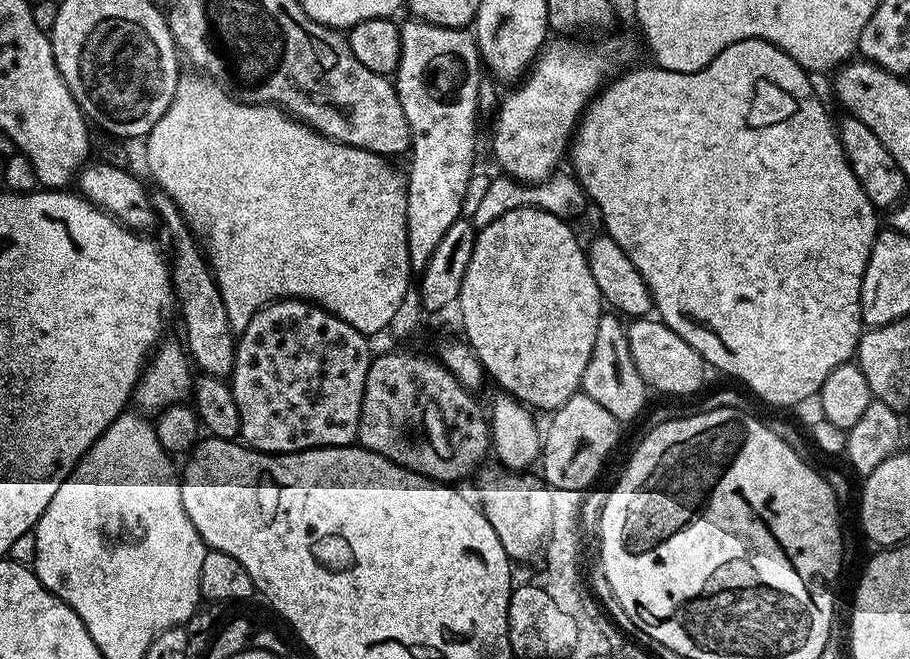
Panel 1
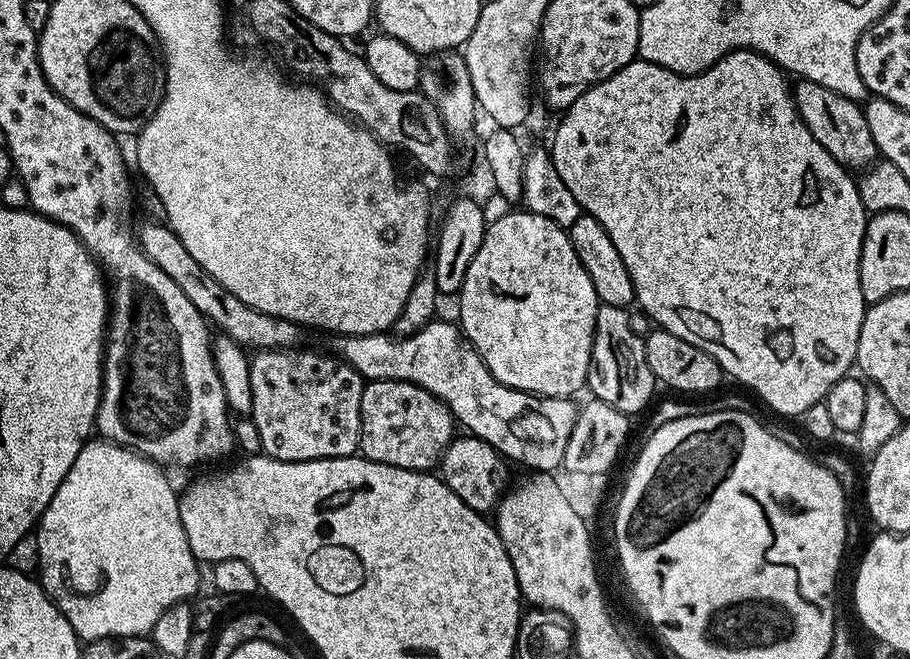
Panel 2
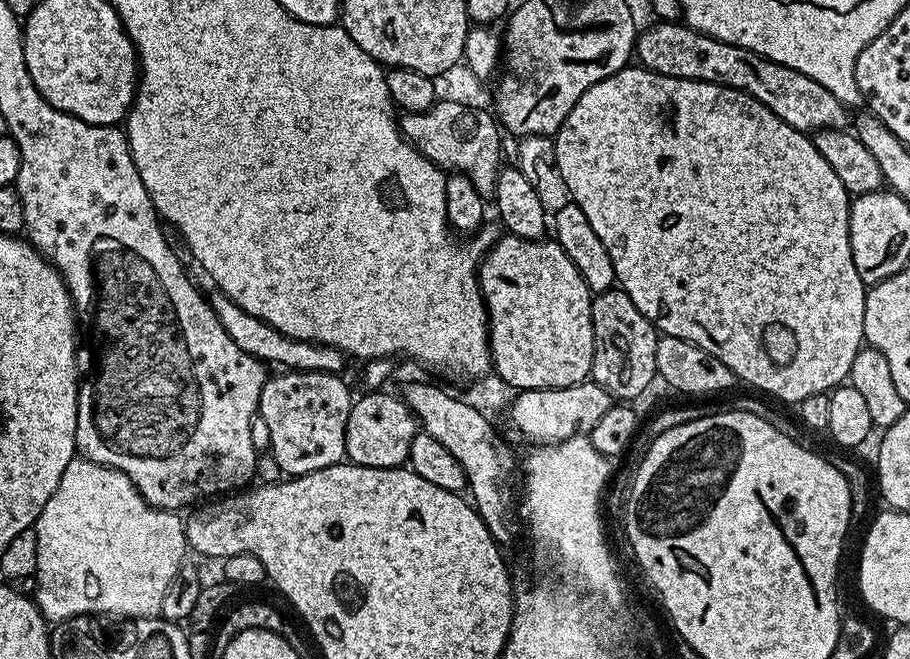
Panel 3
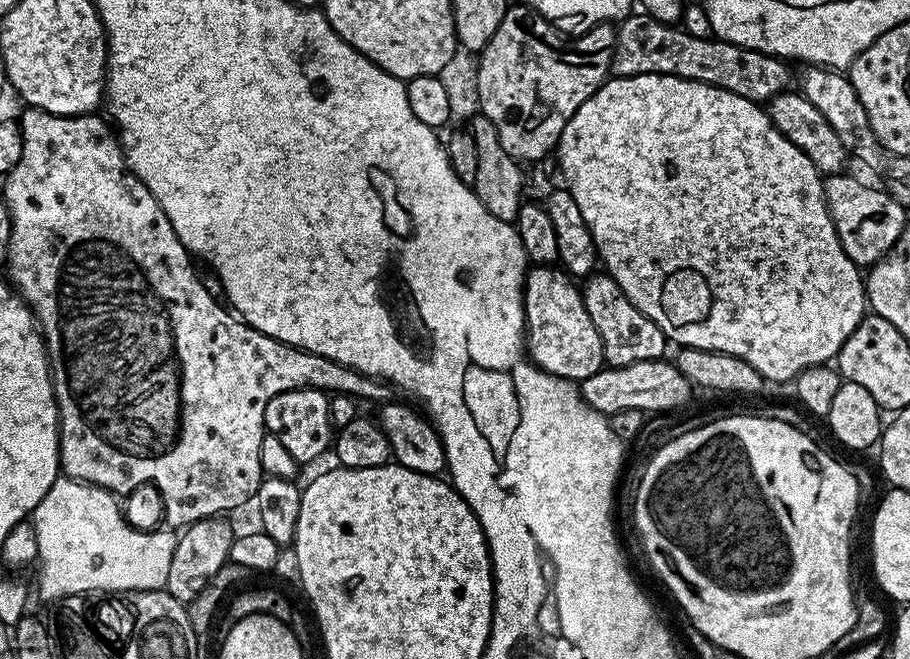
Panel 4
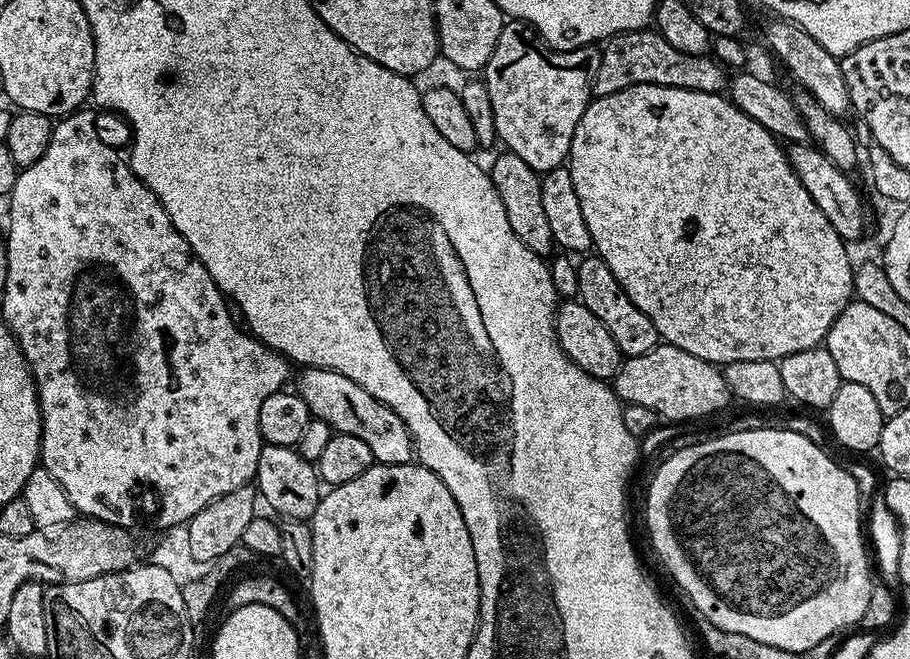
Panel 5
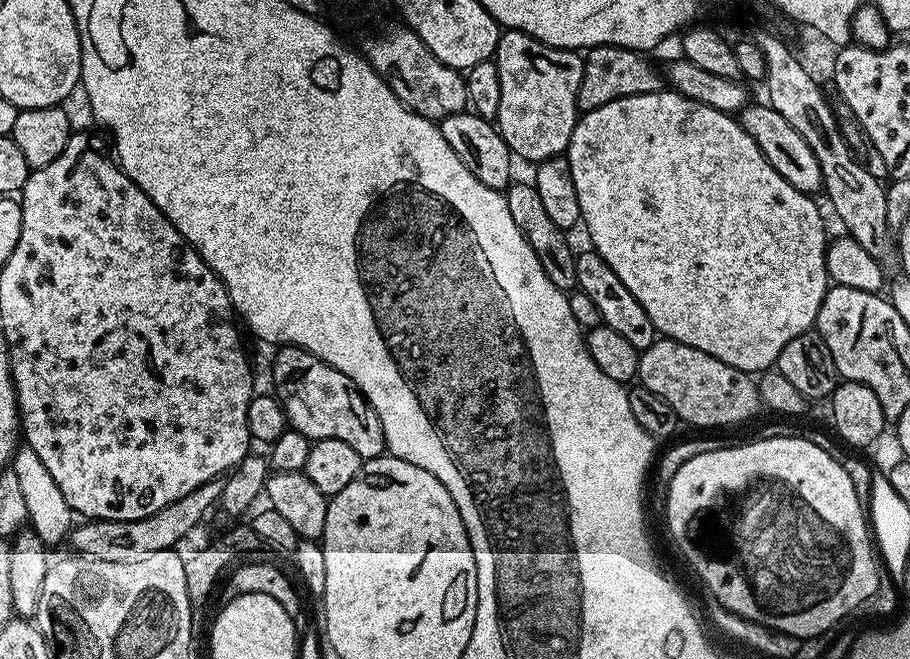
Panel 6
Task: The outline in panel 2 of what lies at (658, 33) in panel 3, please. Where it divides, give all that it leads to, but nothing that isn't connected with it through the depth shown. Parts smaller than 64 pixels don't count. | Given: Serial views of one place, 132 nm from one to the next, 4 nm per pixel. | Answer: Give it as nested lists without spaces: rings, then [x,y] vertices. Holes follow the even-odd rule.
[[[803,78],[795,81],[792,97],[796,99],[796,109],[802,122],[806,122],[810,134],[814,134],[817,142],[843,168],[860,170],[876,163],[878,153],[874,134],[870,134],[870,125],[866,123],[863,107],[857,101],[842,94],[834,94],[834,90],[826,90],[826,86],[818,86],[818,82],[810,82]]]

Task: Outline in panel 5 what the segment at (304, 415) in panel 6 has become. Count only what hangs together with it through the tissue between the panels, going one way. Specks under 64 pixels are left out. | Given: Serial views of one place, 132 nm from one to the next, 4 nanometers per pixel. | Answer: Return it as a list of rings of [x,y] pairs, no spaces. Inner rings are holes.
[[[305,367],[304,372],[296,380],[294,391],[306,402],[309,417],[326,422],[333,433],[354,434],[370,446],[373,461],[378,464],[411,464],[414,460],[412,438],[405,426],[378,398],[374,398],[358,382],[346,378],[346,374],[338,374],[329,368]]]

